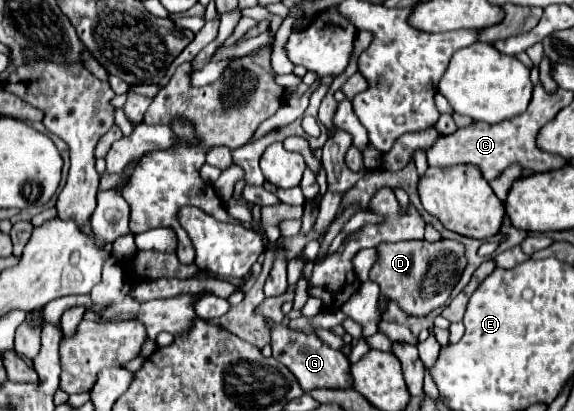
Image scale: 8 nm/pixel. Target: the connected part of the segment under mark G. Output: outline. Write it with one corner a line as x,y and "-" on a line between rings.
270,321
270,327
272,327
272,341
270,341
272,357
282,361
298,377
298,381
306,393
310,389
318,389
318,387
326,387
326,389
350,389
352,387
350,361
346,359
346,355
330,349
326,343
322,343
314,335
290,331
282,323

